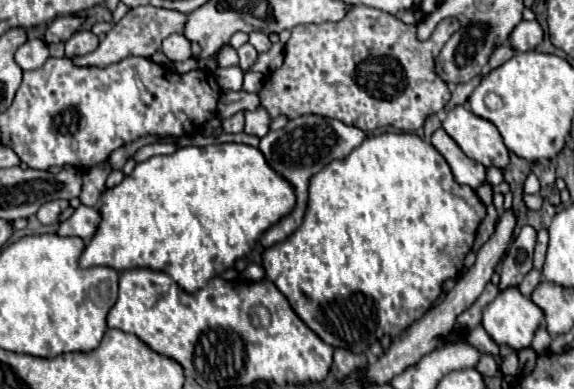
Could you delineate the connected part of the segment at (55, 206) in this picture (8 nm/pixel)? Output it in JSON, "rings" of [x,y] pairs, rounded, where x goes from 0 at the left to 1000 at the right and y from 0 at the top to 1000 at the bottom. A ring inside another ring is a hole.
{"rings":[[[91,514],[91,519],[73,524],[73,535],[66,540],[63,555],[66,555],[66,566],[73,576],[98,576],[105,545],[108,545],[108,519],[105,514]]]}

